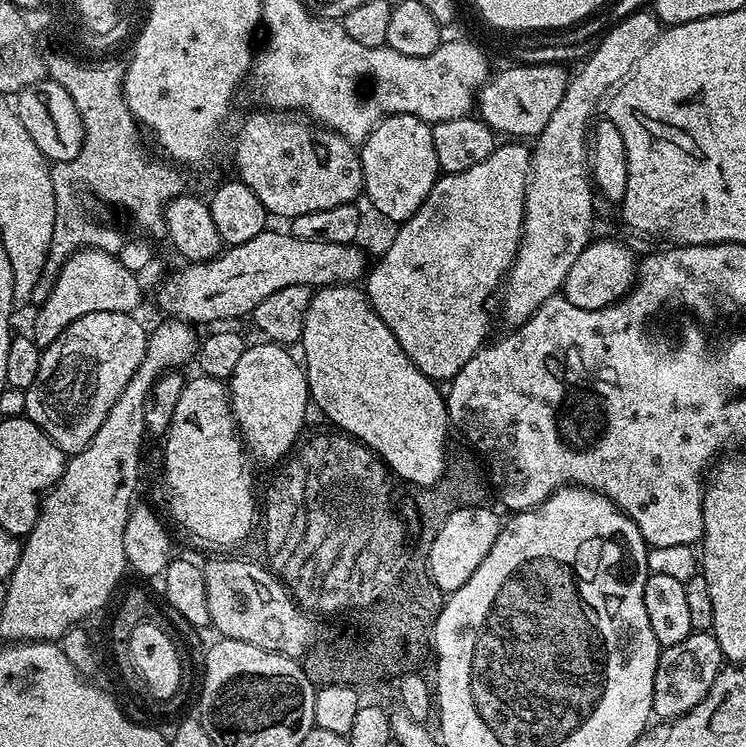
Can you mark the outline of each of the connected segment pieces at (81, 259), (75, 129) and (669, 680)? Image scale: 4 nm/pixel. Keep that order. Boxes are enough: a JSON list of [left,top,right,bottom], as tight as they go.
[[30,248,144,349],[14,78,84,164],[653,631,724,720]]

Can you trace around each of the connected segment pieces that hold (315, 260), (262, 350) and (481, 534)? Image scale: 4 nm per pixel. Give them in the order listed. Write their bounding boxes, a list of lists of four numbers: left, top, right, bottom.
[[160,230,370,326],[230,343,310,465],[426,506,502,594]]

